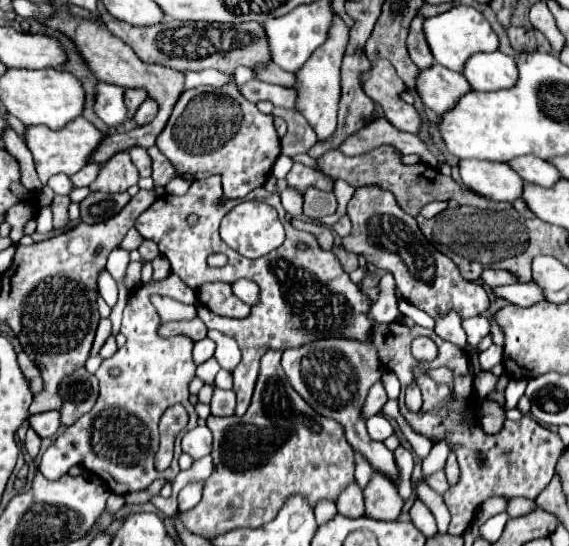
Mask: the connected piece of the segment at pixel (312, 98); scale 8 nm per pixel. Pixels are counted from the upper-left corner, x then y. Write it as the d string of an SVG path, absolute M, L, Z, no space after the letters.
M335 17L333 27L329 31L329 39L325 45L321 45L311 59L295 73L295 91L297 91L297 103L295 109L309 121L309 125L315 129L317 137L331 137L337 127L337 103L341 97L341 77L339 67L347 43L347 27L345 23Z

